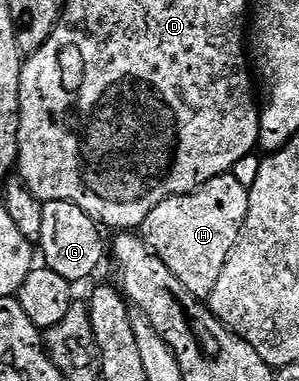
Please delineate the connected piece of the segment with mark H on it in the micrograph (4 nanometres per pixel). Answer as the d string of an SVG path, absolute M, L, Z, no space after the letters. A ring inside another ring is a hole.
M228 172L209 180L198 190L166 198L145 216L141 237L151 251L189 288L192 296L210 299L225 260L239 239L239 229L249 212L249 189L234 173Z

